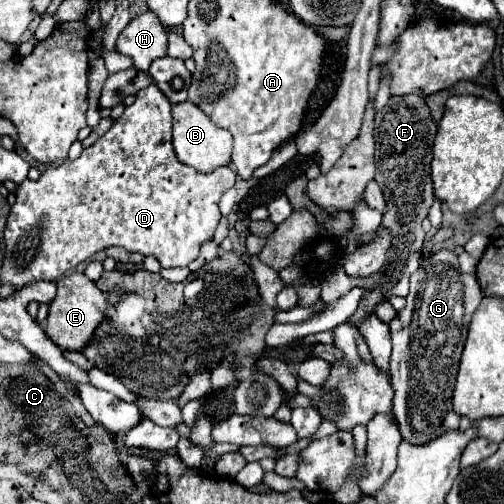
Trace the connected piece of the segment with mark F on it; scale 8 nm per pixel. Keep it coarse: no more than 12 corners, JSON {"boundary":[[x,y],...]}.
{"boundary":[[424,96],[376,114],[376,182],[392,248],[350,324],[406,296],[420,266],[438,126]]}

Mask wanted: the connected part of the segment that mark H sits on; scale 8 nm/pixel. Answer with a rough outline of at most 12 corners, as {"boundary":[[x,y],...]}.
{"boundary":[[146,10],[132,18],[116,50],[148,72],[168,50],[168,28]]}

